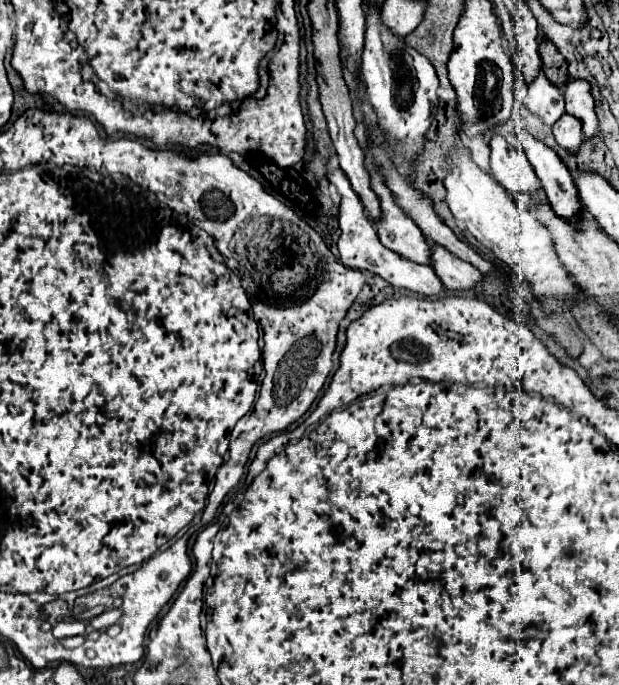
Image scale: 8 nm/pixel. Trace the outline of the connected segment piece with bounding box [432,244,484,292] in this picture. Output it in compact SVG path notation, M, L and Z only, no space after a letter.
M432 244L432 268L448 290L474 290L484 278L472 264L460 260L442 246Z

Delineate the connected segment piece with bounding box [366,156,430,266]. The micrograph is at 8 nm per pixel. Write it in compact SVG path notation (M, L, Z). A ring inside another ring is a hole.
M366 156L366 166L372 176L372 190L378 194L382 202L382 220L376 224L380 242L394 250L396 254L402 254L402 258L412 260L416 264L430 266L430 242L420 232L420 228L396 206L390 190L384 186L382 176L378 170L374 170L370 156Z

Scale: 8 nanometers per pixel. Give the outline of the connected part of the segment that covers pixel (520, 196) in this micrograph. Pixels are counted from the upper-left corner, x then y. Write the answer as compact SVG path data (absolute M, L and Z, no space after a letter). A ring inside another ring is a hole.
M492 134L490 138L490 168L496 182L500 182L520 206L532 206L530 194L540 186L538 176L526 154L516 152L500 134Z

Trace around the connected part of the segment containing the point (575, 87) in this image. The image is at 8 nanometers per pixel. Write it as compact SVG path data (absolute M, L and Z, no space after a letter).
M572 78L564 86L564 100L566 100L566 112L582 120L584 136L590 138L598 134L598 118L594 114L594 98L592 98L592 86L584 78Z

